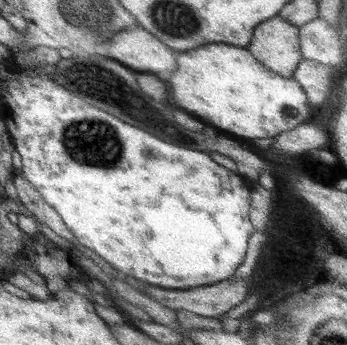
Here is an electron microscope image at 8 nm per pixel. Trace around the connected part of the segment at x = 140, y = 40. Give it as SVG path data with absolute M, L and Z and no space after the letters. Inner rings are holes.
M139 27L135 31L123 31L109 43L105 43L111 57L143 73L177 71L177 53L159 41L153 33Z

